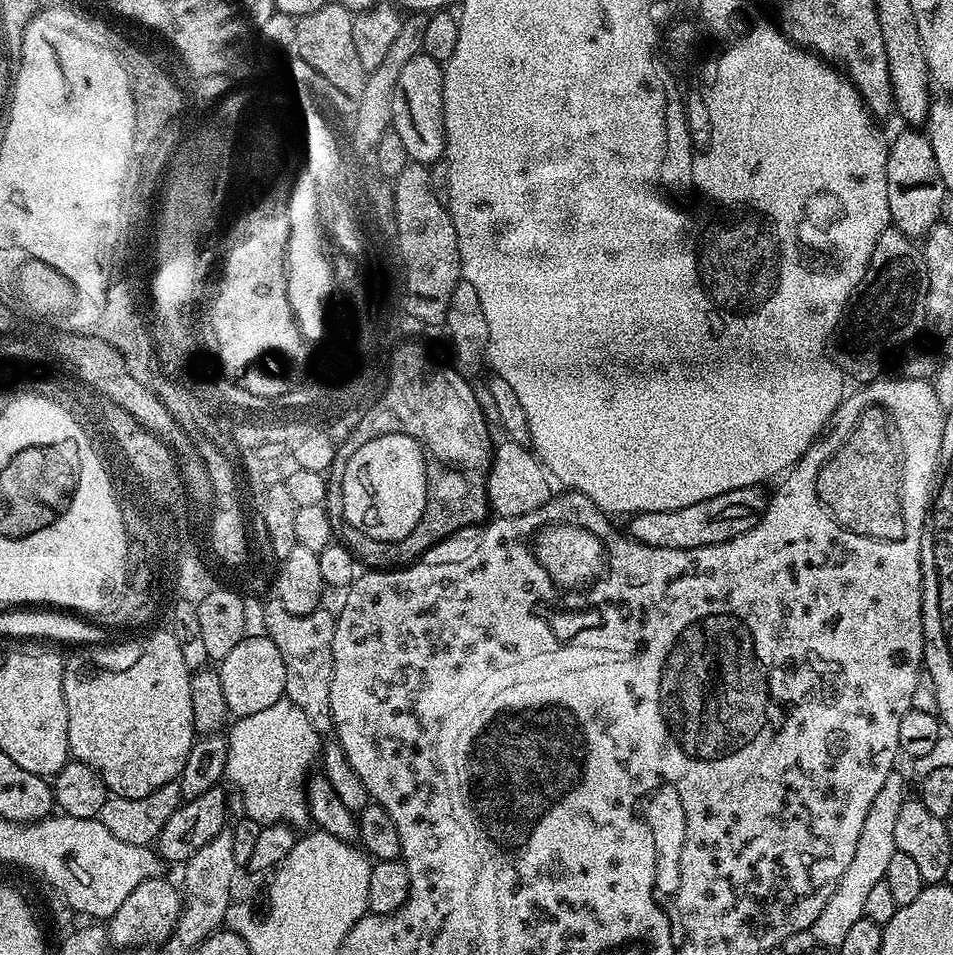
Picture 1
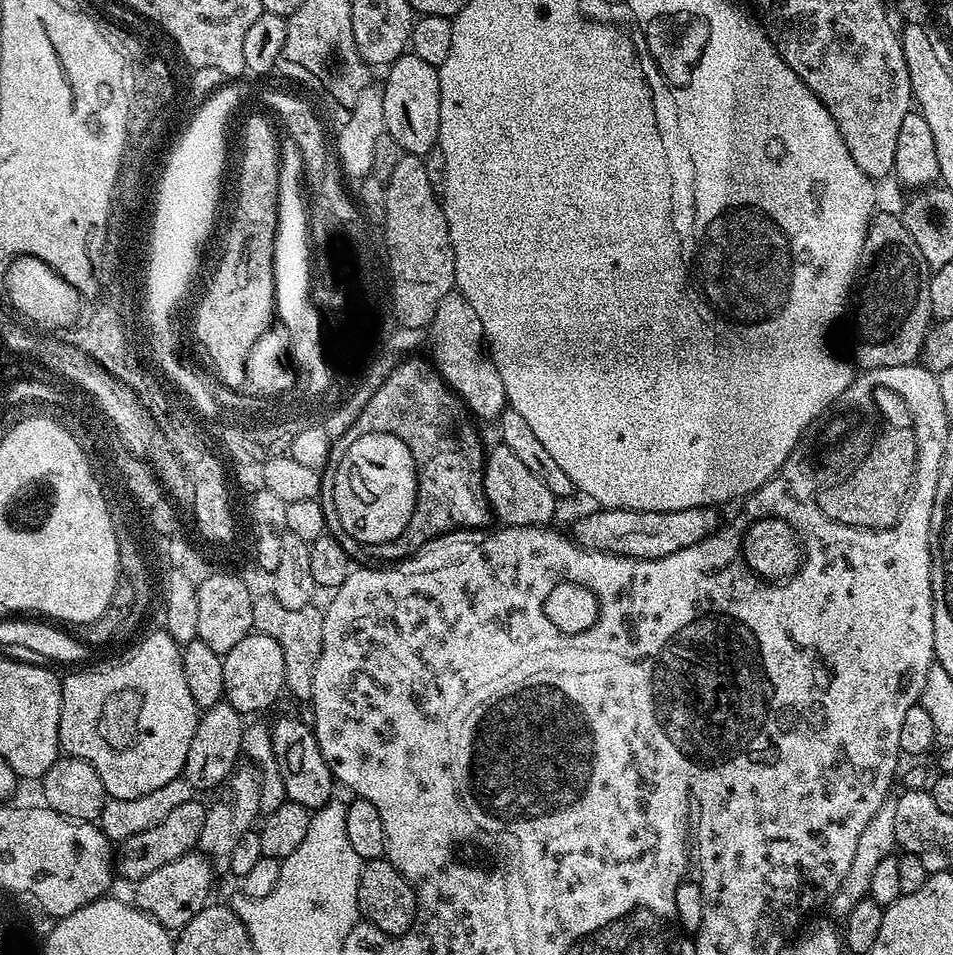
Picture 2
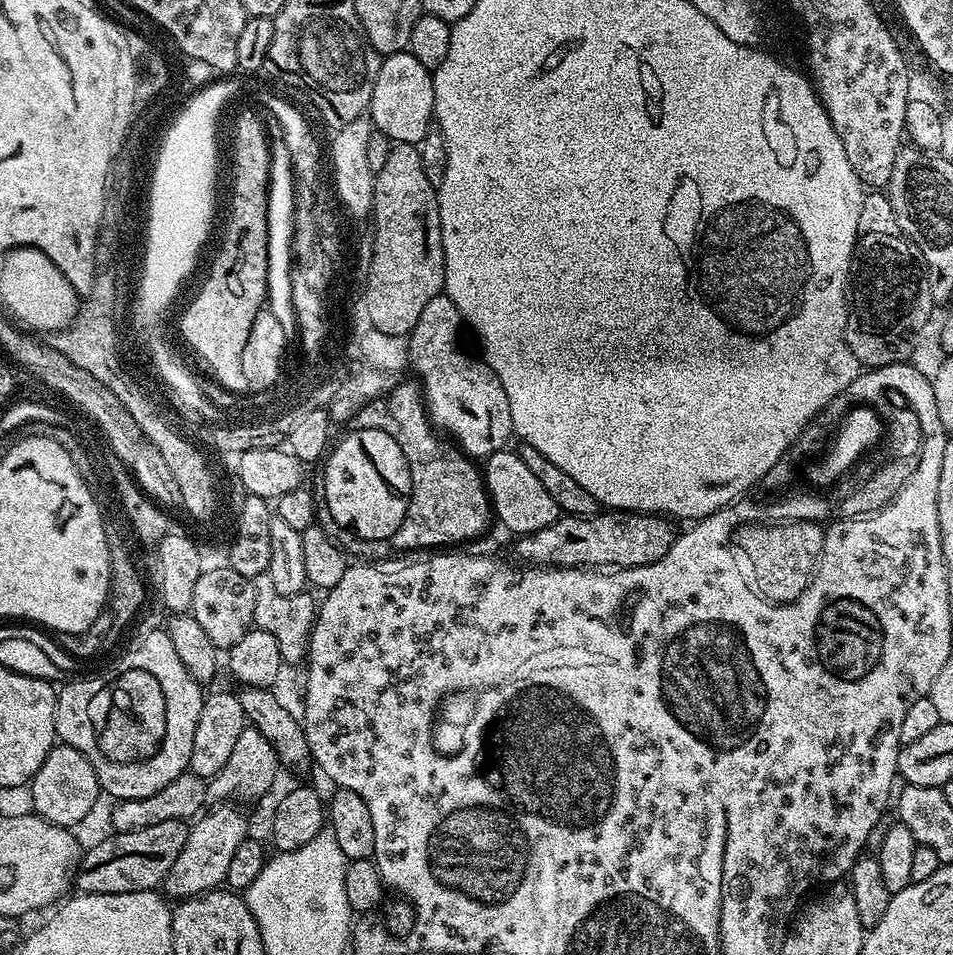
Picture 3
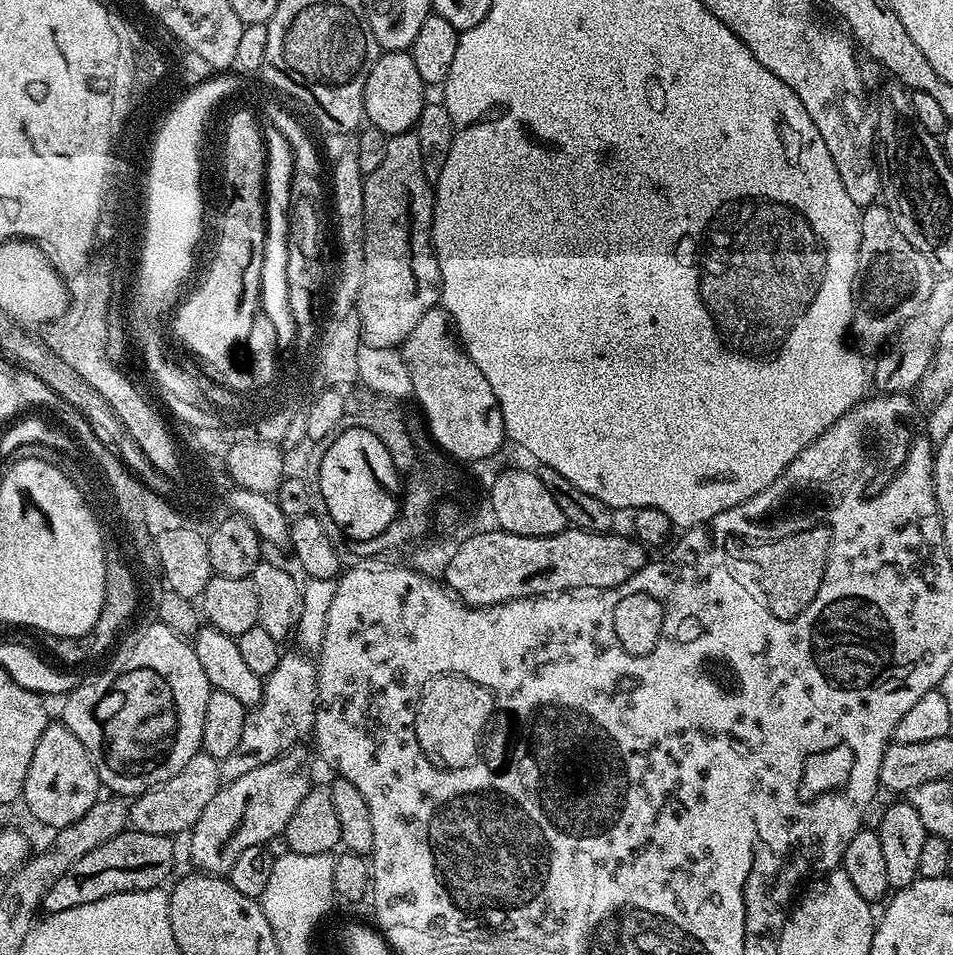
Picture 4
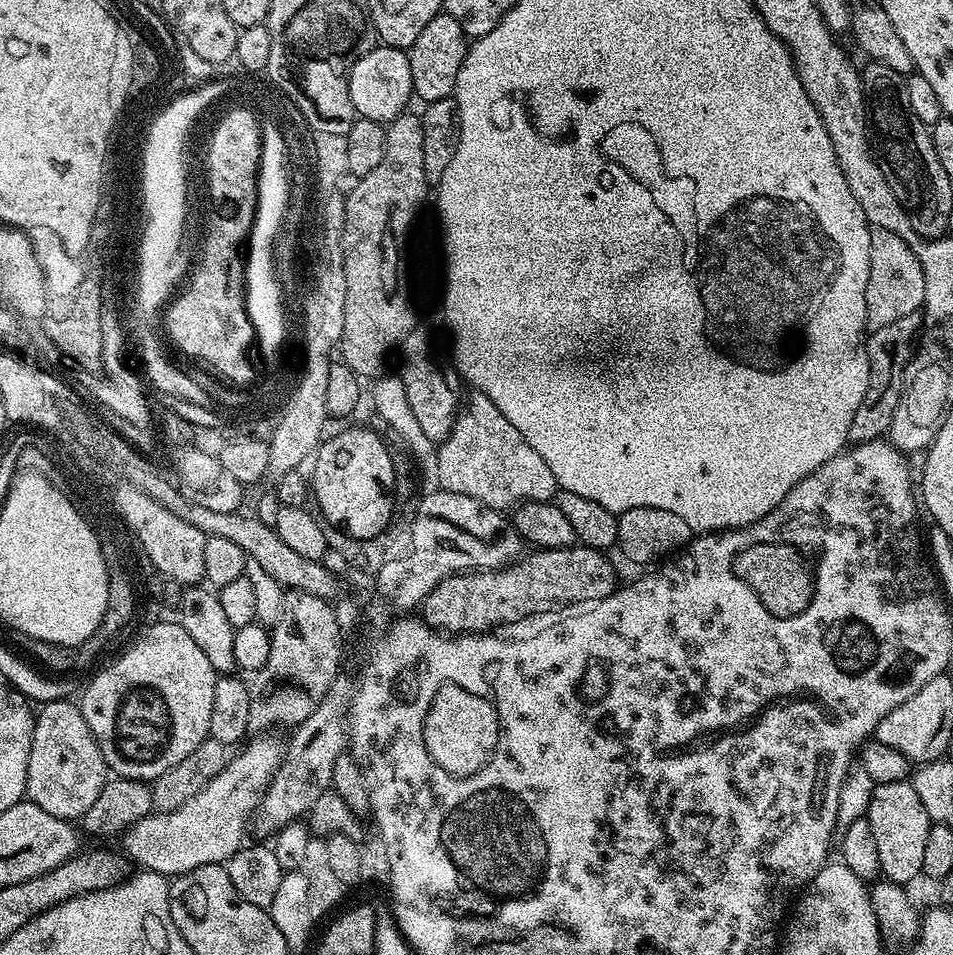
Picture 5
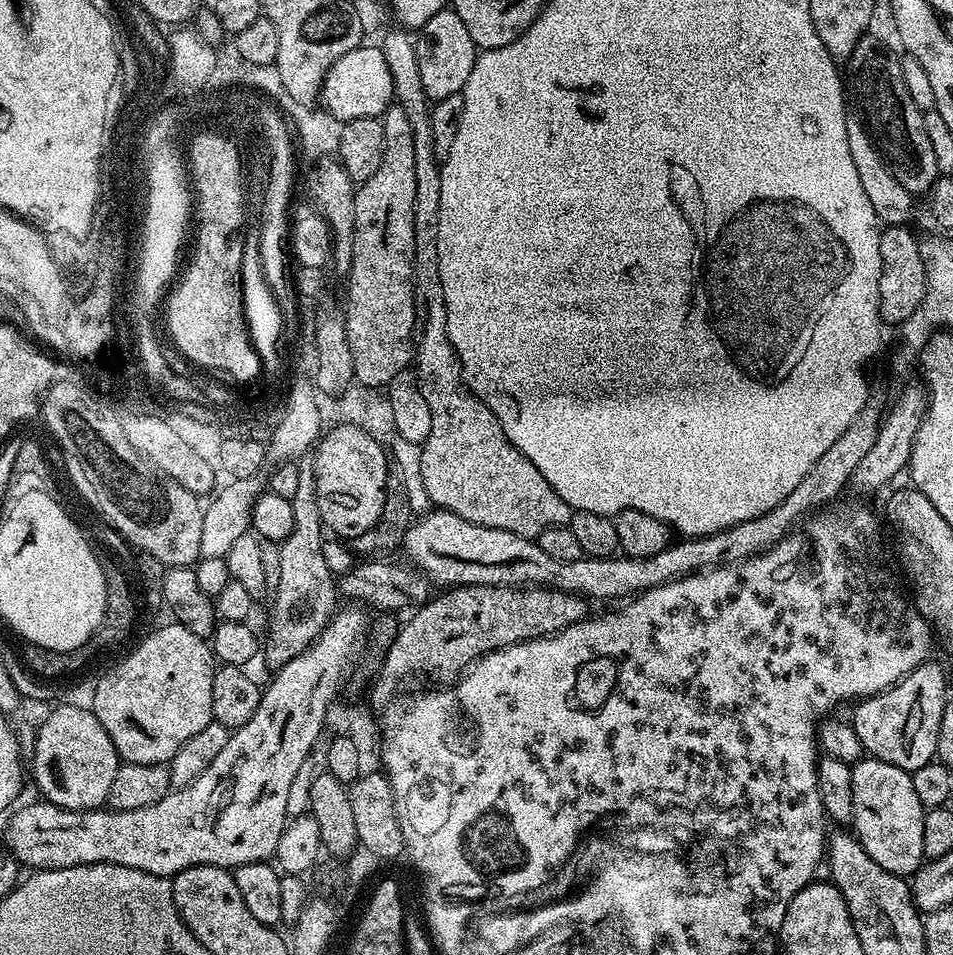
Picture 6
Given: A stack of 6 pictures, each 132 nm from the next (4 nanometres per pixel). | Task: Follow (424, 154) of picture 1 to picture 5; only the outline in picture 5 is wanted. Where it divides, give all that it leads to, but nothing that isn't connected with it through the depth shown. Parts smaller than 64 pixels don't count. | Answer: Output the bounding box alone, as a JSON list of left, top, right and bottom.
[348,46,413,125]

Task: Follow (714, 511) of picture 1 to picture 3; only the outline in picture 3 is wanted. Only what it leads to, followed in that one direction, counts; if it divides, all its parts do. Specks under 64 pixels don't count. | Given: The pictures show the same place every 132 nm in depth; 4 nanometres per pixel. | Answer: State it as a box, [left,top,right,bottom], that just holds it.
[516,510,678,570]

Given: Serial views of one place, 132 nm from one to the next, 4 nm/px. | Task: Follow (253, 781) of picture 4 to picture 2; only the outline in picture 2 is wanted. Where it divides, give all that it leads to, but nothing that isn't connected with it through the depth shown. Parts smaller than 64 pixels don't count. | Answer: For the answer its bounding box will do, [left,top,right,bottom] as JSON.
[130,850,214,930]

